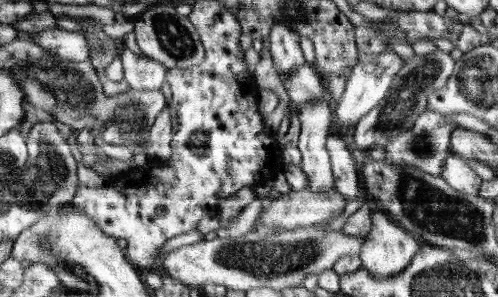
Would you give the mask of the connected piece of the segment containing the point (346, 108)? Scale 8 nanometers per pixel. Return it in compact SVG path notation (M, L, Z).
M390 48L382 54L359 53L359 61L345 82L345 90L337 103L337 107L334 107L336 133L344 136L348 127L358 125L362 117L380 104L380 101L386 96L394 76L406 62Z

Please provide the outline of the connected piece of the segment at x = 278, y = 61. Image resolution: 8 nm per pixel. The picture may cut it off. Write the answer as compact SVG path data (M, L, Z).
M275 24L271 28L270 54L281 78L299 66L307 64L300 49L300 37L285 24Z

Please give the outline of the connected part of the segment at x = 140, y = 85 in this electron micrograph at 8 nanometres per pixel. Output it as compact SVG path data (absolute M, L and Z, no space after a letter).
M125 45L120 50L123 78L132 90L159 90L167 80L168 68L156 60L144 59Z

